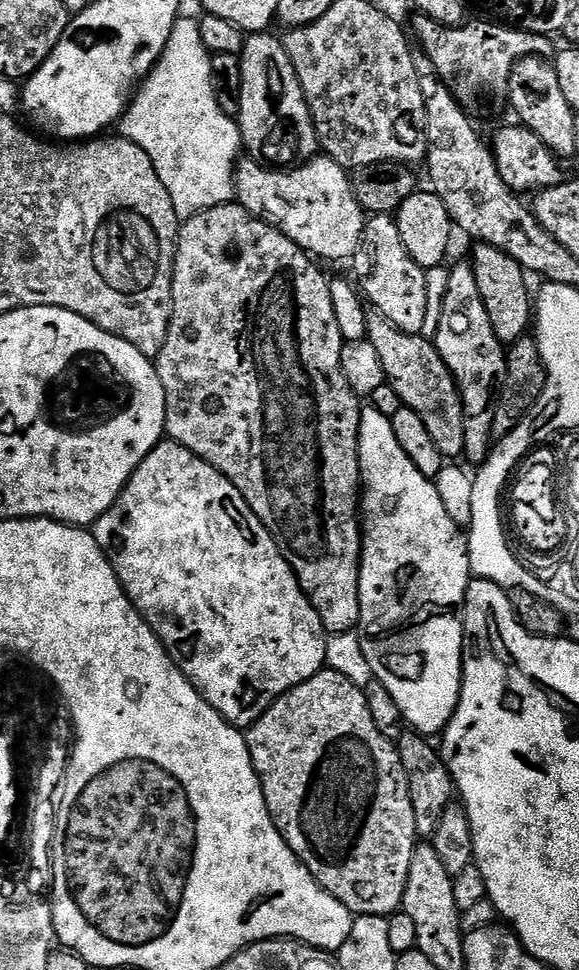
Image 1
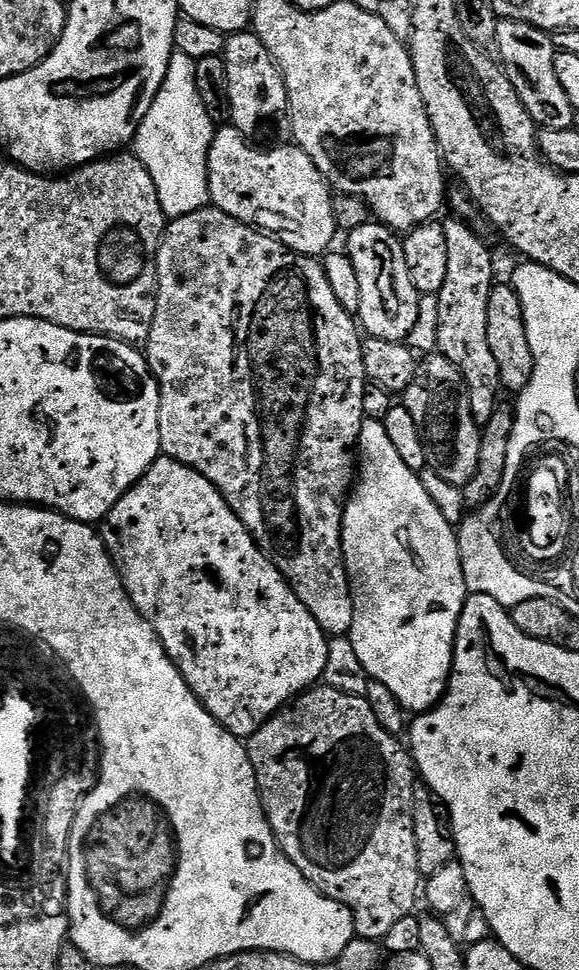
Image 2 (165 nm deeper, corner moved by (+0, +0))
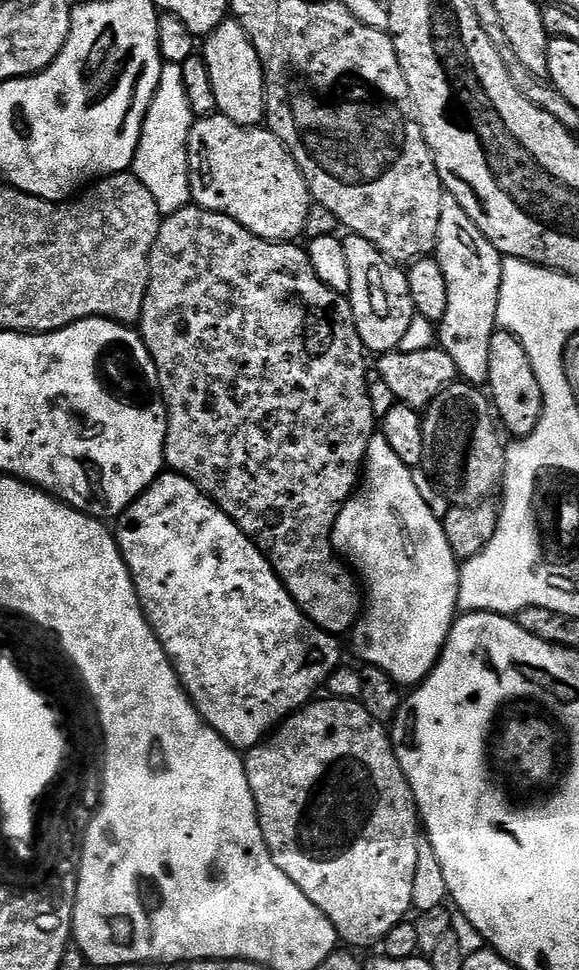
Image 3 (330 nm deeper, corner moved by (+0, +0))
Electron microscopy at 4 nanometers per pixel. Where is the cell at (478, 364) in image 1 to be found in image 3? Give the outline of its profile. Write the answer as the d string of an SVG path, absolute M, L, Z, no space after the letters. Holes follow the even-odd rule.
M444 195L442 198L442 218L438 218L438 238L434 259L442 266L442 274L446 278L446 290L448 302L446 302L446 314L438 324L438 344L446 354L454 361L454 366L461 381L473 386L484 386L488 383L490 374L490 338L498 330L496 319L498 318L498 294L502 286L502 266L504 260L500 251L488 241L486 234L474 226L470 214L458 206L453 196Z

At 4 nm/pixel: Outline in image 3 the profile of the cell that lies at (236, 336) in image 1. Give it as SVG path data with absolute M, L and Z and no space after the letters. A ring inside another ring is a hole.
M189 206L178 210L174 214L163 217L158 230L158 238L154 238L154 246L150 250L150 262L148 263L148 289L146 290L146 298L142 302L142 314L138 321L138 331L140 337L144 340L146 350L152 355L152 361L156 367L156 373L160 379L160 393L164 395L164 404L168 407L168 429L166 430L166 442L164 443L164 463L171 471L177 472L178 475L184 476L190 482L194 482L194 486L198 486L198 490L202 490L208 497L217 504L226 515L233 520L248 537L256 544L257 550L270 562L270 566L276 571L284 588L294 598L294 602L306 614L306 618L311 620L322 629L323 632L330 632L333 636L340 638L351 633L355 628L357 620L360 618L362 611L362 588L358 583L357 577L346 567L345 561L334 551L332 547L332 531L336 525L338 514L343 510L344 503L352 497L353 492L357 491L358 481L362 476L364 466L364 456L368 452L368 447L372 441L372 437L378 428L378 418L374 414L374 410L370 406L370 398L368 397L368 377L370 368L364 365L364 356L366 357L366 349L362 338L356 329L354 322L354 314L352 313L352 304L348 301L347 295L335 292L327 288L320 279L314 274L314 266L310 266L308 261L308 253L303 247L299 248L296 242L277 242L275 240L263 240L258 238L250 230L246 230L238 222L234 222L234 218L230 218L226 214L218 214L211 212L205 208L197 208Z

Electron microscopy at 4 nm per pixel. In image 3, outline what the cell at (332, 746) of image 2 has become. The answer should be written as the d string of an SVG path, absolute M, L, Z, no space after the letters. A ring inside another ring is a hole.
M325 698L313 699L304 705L299 712L293 712L267 738L247 749L244 756L246 778L250 782L250 790L254 794L256 813L262 826L264 841L268 852L272 856L274 866L326 914L326 918L334 926L337 937L349 949L361 950L379 945L381 940L394 930L394 926L405 923L407 912L413 911L412 895L414 894L414 866L418 866L418 842L422 839L422 821L416 810L416 799L410 790L410 782L398 762L392 749L392 737L389 729L381 721L375 720L363 706L359 699L342 700Z

